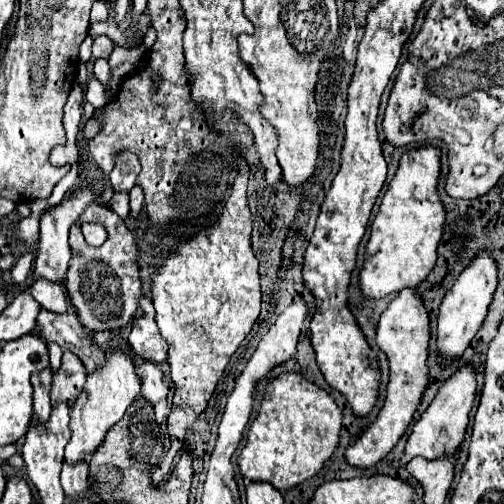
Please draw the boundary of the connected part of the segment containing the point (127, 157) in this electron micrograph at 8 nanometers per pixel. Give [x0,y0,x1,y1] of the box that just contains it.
[109,151,141,191]

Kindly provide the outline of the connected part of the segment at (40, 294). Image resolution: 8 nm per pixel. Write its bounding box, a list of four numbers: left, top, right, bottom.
[25,279,67,313]

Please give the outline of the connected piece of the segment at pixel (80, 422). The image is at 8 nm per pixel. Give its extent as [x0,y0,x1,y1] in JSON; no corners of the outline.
[65,349,141,463]

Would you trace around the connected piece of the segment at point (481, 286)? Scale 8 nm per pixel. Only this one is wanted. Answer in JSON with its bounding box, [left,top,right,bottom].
[437,253,497,365]

